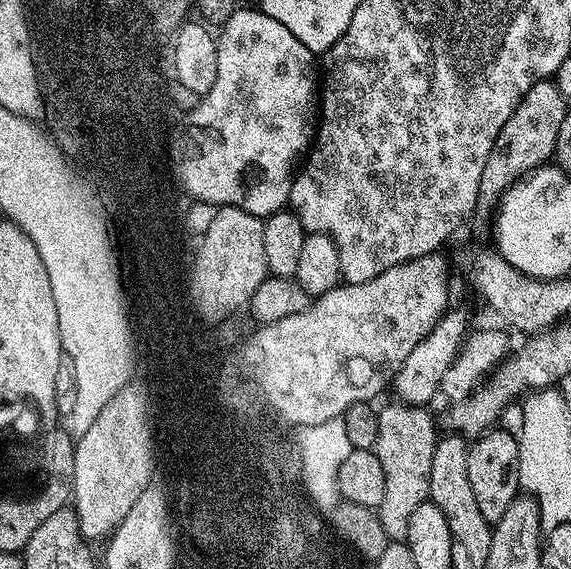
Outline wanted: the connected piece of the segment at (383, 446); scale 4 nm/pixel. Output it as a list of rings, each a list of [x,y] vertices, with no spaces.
[[[392,403],[377,413],[379,432],[372,451],[377,453],[379,466],[383,466],[383,500],[375,511],[390,541],[401,542],[407,534],[407,522],[411,522],[415,506],[429,500],[431,458],[435,454],[439,431],[433,425],[433,416],[428,412],[428,407]]]

